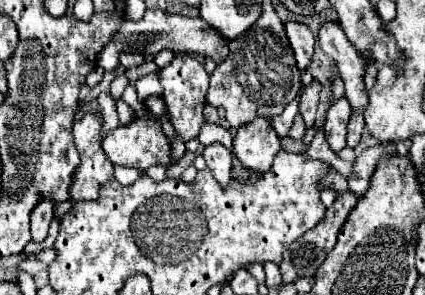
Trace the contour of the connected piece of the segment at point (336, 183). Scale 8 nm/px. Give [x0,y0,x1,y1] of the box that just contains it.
[324,171,348,191]

